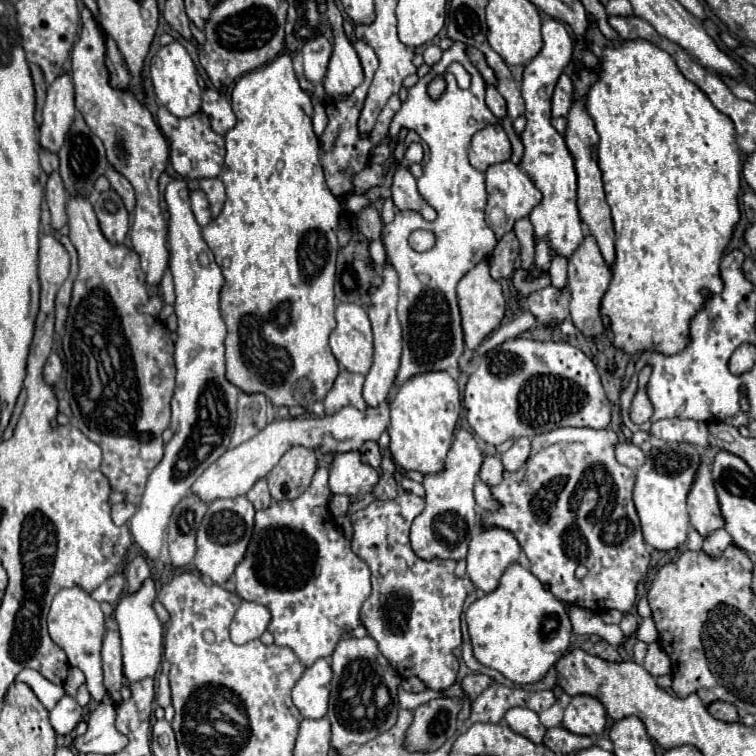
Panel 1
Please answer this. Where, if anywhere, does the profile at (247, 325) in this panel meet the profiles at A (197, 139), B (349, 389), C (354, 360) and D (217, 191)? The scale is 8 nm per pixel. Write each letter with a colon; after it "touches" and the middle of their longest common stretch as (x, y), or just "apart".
A: touches (224, 155)
B: touches (332, 385)
C: touches (329, 338)
D: touches (225, 196)

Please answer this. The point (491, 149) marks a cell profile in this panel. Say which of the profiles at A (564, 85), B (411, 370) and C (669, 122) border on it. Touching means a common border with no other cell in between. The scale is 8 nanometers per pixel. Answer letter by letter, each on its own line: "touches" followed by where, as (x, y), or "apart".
A: apart
B: touches (470, 143)
C: apart

